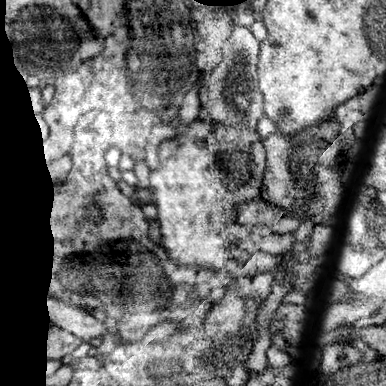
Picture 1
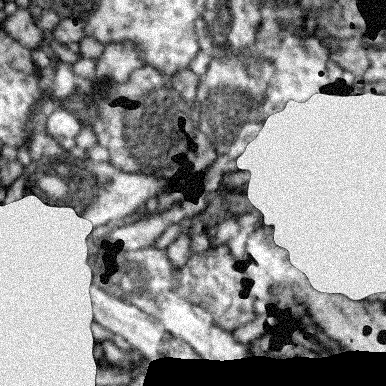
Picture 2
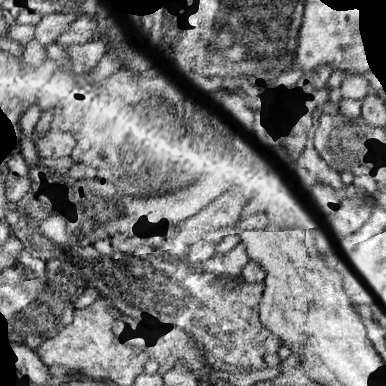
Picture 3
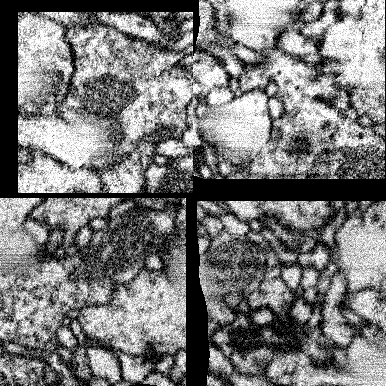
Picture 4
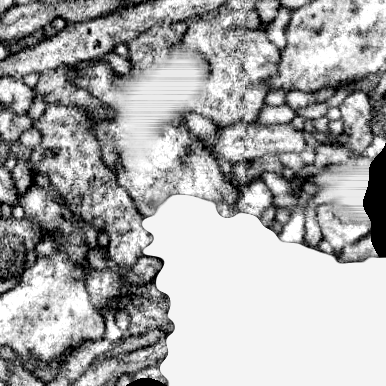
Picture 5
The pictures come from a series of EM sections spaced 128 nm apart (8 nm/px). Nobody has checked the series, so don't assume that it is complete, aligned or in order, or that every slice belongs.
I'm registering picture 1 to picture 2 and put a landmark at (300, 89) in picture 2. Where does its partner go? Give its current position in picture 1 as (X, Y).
(179, 168)

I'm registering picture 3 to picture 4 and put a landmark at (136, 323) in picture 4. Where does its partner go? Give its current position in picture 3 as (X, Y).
(113, 347)

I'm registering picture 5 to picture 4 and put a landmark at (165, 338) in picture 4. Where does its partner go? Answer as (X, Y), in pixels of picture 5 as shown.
(24, 340)

